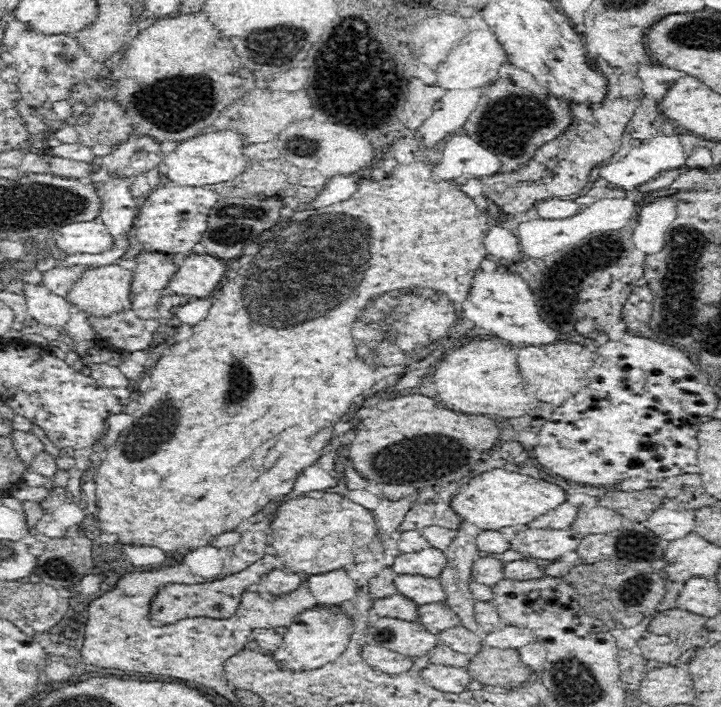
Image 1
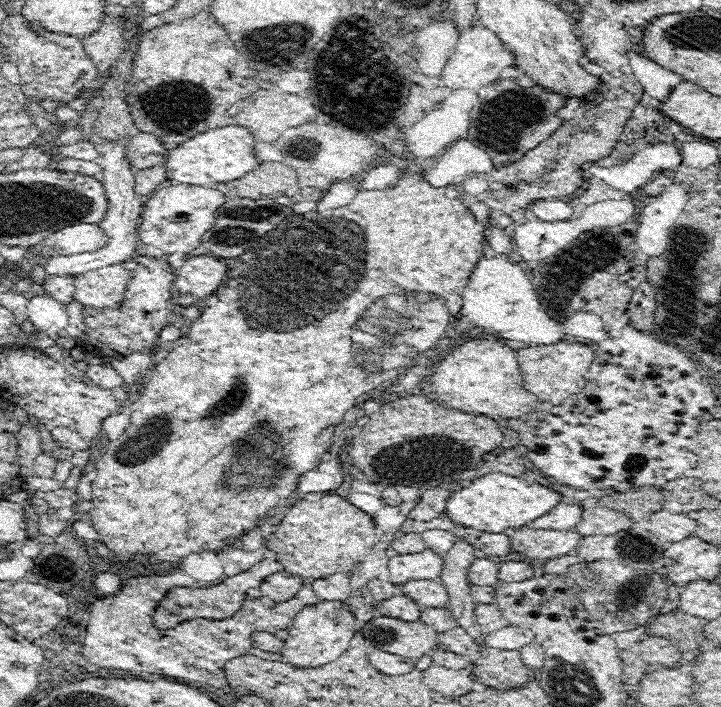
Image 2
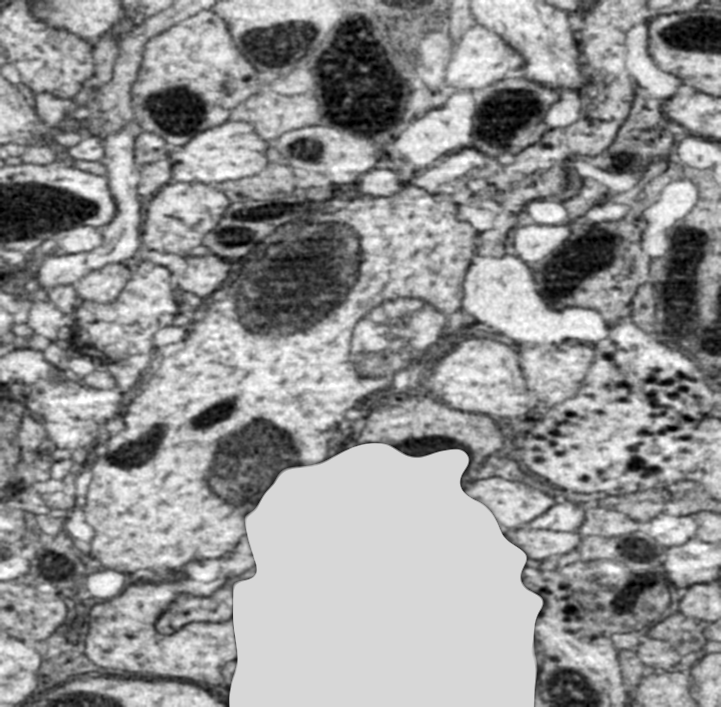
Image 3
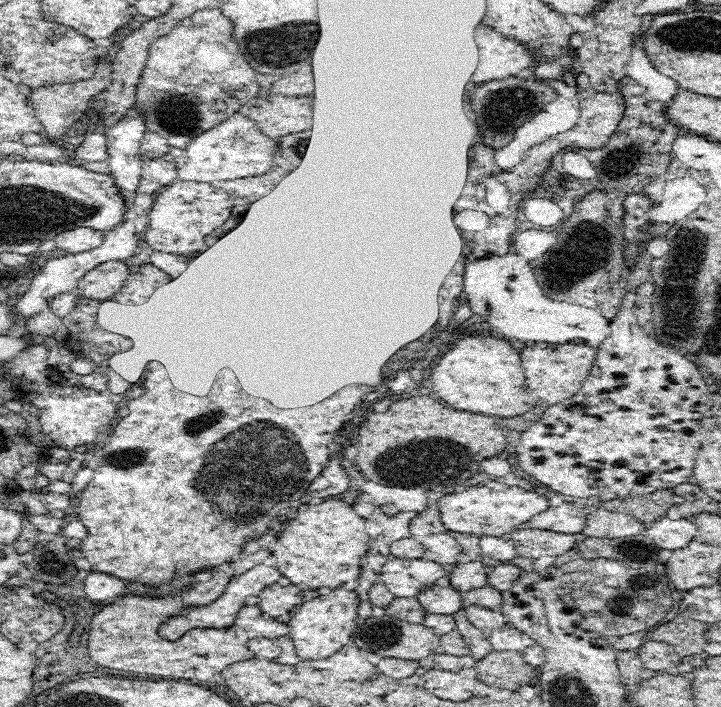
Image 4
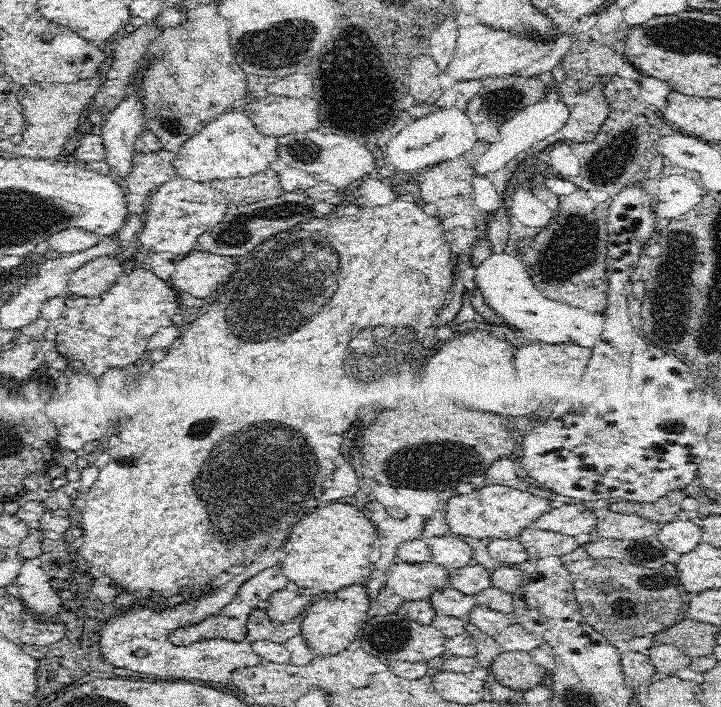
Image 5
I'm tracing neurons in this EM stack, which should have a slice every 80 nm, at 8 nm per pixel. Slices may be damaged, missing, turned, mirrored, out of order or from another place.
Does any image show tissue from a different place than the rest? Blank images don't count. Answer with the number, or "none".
none

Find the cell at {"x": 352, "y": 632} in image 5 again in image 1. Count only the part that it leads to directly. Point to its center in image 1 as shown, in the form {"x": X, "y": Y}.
{"x": 318, "y": 637}

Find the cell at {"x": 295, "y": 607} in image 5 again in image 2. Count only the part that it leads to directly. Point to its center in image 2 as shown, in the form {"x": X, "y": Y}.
{"x": 280, "y": 587}

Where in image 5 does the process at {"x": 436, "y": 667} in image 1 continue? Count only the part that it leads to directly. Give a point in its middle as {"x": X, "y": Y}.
{"x": 457, "y": 688}

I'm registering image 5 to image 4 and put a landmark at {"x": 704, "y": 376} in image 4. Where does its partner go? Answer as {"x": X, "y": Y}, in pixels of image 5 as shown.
{"x": 696, "y": 376}

